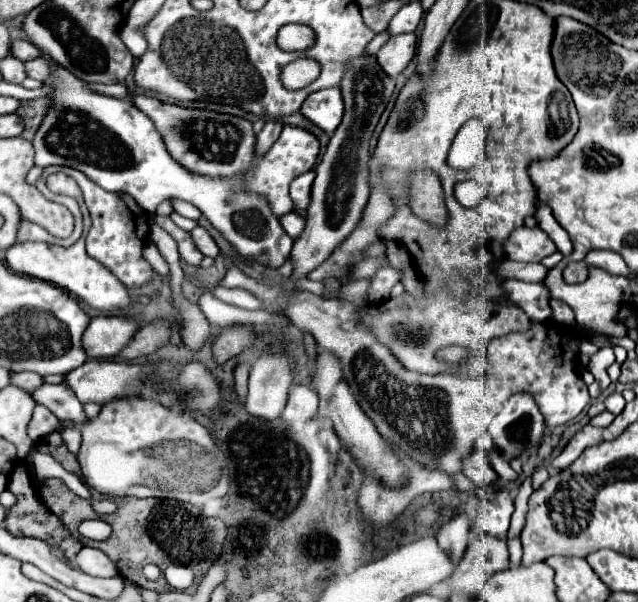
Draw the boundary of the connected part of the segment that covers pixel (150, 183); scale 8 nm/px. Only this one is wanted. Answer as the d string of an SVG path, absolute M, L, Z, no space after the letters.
M49 59L49 65L51 75L43 85L53 91L49 95L51 105L33 139L35 165L73 167L107 191L131 195L149 213L153 213L161 201L179 197L199 207L243 259L271 267L281 267L285 263L291 255L293 239L283 231L279 219L269 211L263 199L245 191L235 191L241 185L241 177L205 179L189 173L167 155L155 125L131 99L115 99L91 91L89 83L81 81L53 59Z

